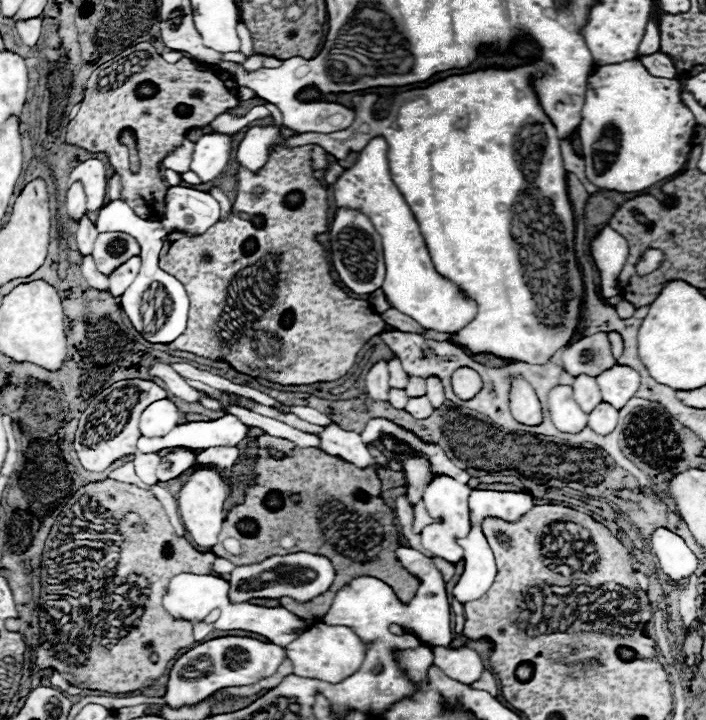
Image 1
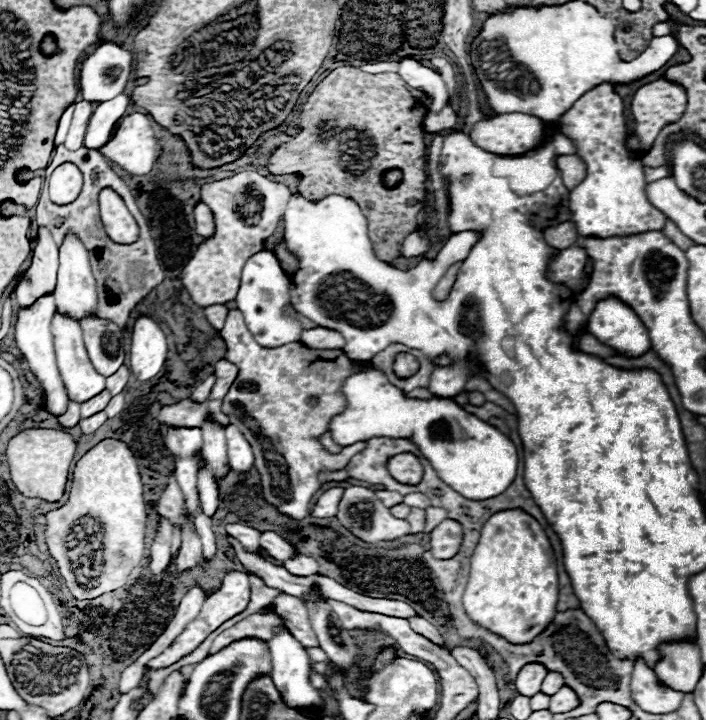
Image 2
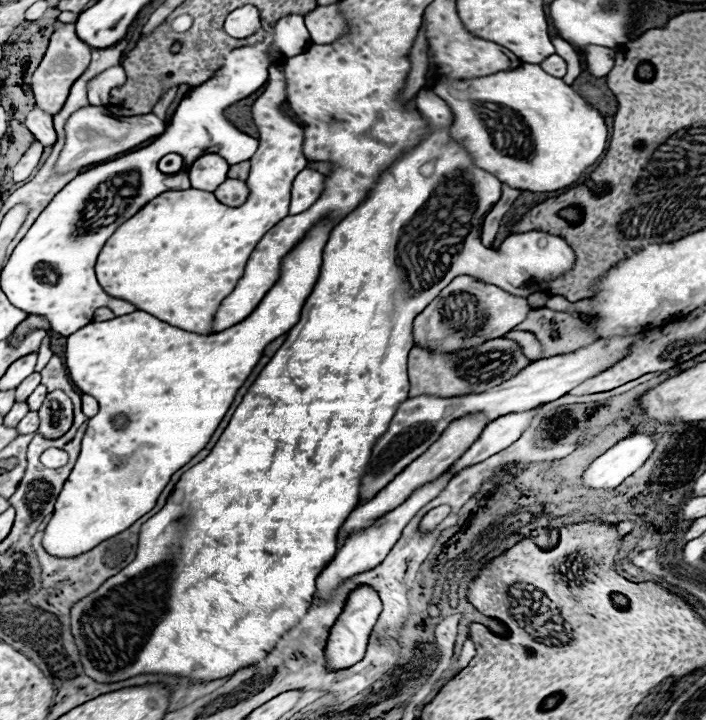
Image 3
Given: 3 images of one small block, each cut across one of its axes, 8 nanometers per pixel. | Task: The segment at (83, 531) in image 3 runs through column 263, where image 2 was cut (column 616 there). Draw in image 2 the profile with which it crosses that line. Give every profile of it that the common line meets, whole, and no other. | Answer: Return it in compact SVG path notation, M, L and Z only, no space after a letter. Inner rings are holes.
M606 298L606 300L598 302L596 312L592 314L592 318L588 322L588 334L592 334L596 340L614 348L620 356L626 356L626 358L640 358L642 354L646 354L650 350L648 330L642 326L642 320L626 304L622 304L616 298Z

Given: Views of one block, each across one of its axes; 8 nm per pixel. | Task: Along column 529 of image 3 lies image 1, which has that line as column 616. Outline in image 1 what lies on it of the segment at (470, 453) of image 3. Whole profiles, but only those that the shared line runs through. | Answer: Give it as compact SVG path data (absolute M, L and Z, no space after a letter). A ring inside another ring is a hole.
M604 402L596 406L596 410L592 410L592 414L588 416L588 426L600 436L610 434L616 428L616 424L618 424L618 410Z

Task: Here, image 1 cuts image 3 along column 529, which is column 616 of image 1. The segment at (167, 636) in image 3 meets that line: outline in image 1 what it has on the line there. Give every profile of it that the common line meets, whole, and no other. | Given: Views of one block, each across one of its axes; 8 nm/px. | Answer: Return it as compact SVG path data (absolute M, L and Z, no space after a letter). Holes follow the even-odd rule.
M606 226L590 244L592 258L600 270L600 290L604 298L620 294L618 276L629 253L627 240L615 230Z

